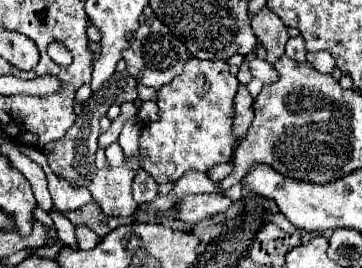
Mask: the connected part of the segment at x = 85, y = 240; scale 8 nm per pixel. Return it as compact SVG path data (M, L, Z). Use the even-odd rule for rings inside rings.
M83 232L83 234L75 234L75 236L77 236L77 242L79 242L81 250L91 250L101 240L95 232Z

